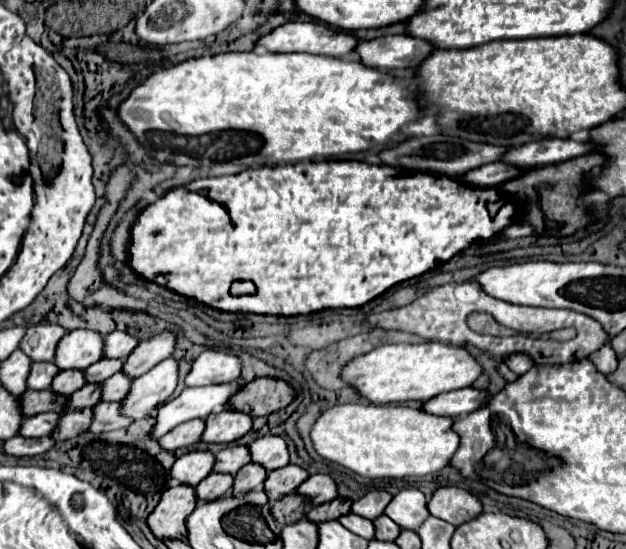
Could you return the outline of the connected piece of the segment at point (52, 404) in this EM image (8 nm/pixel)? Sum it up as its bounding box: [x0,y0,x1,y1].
[19,389,67,417]

